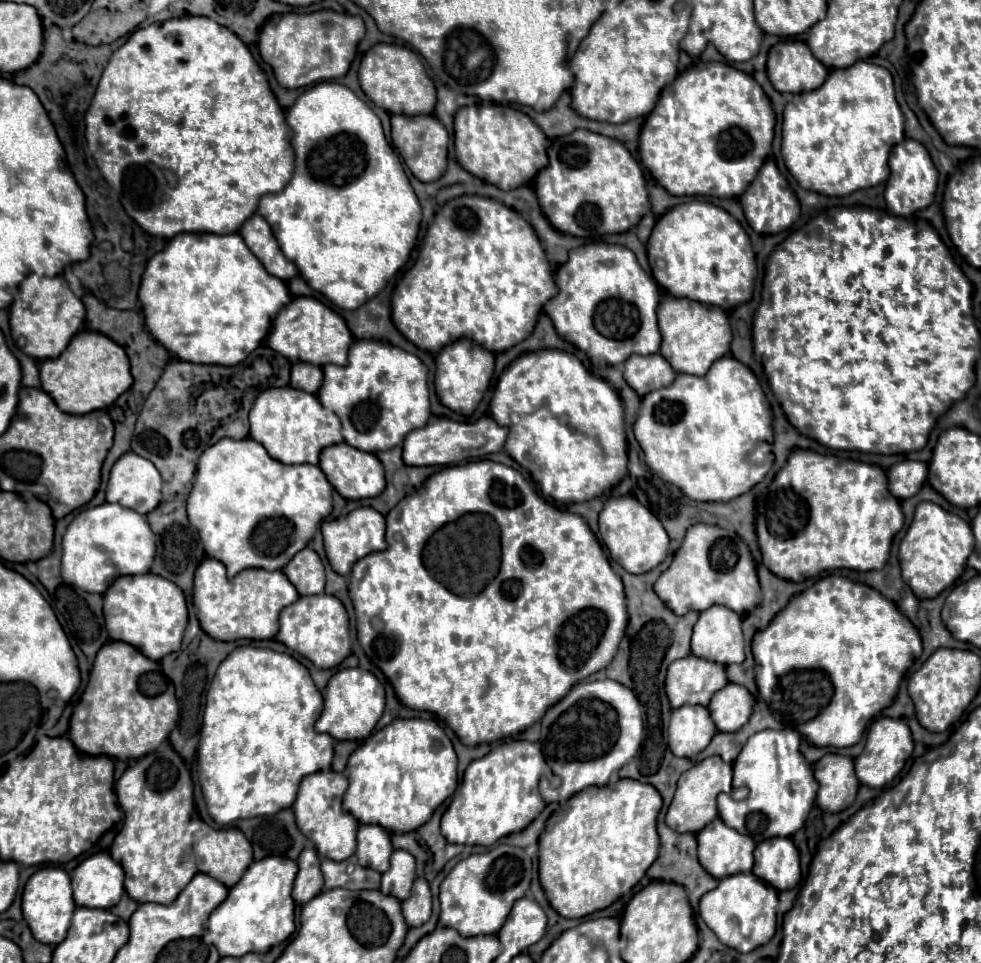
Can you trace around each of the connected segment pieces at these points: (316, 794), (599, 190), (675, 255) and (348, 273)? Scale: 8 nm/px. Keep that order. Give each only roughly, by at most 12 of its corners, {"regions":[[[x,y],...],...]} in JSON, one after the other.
{"regions":[[[302,778],[292,806],[320,856],[346,860],[358,820],[342,810],[348,778]],[[552,140],[534,180],[556,230],[598,238],[650,210],[620,140]],[[712,202],[660,216],[656,282],[724,310],[752,298],[756,260]],[[320,82],[258,214],[338,308],[410,260],[420,202],[380,118]]]}

